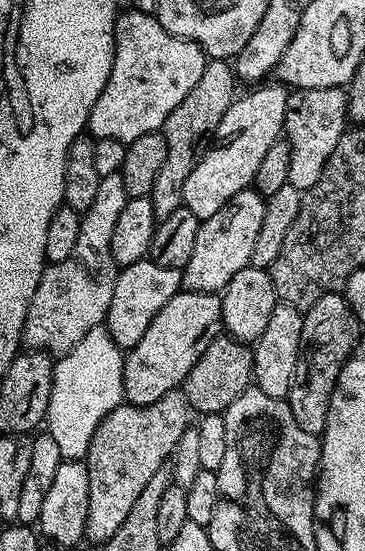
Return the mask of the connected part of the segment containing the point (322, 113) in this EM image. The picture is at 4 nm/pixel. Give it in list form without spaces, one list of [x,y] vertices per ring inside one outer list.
[[[346,88],[295,89],[288,96],[283,120],[283,133],[291,148],[288,185],[300,191],[313,187],[313,183],[321,179],[321,171],[325,171],[325,163],[329,155],[333,155],[333,147],[337,147],[337,139],[341,139],[348,125]]]

